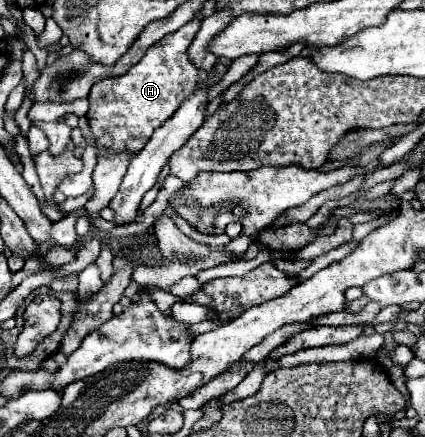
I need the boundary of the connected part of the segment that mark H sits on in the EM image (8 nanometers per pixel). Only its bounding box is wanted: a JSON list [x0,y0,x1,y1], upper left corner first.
[86,19,214,153]

